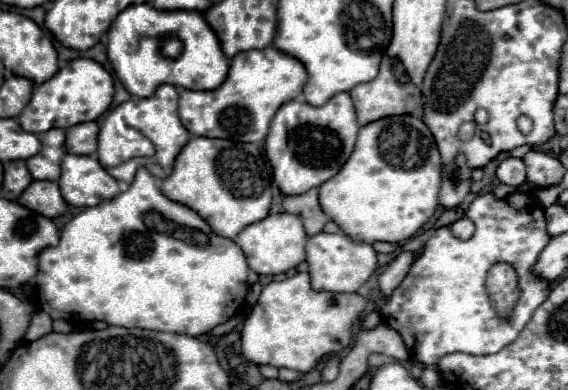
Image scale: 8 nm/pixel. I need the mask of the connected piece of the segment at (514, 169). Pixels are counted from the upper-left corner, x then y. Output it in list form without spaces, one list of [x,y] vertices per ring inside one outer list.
[[[509,157],[509,159],[501,161],[501,165],[497,169],[497,179],[501,183],[511,185],[511,187],[523,185],[525,183],[525,165],[523,165],[523,161],[515,159],[515,157]]]

